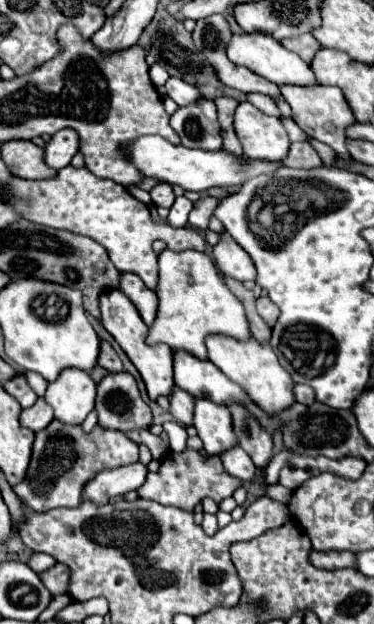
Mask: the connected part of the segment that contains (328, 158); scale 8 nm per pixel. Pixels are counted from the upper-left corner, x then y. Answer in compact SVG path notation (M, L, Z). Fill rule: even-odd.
M309 138L308 141L320 155L323 165L326 167L334 167L335 152L326 144L314 139Z

